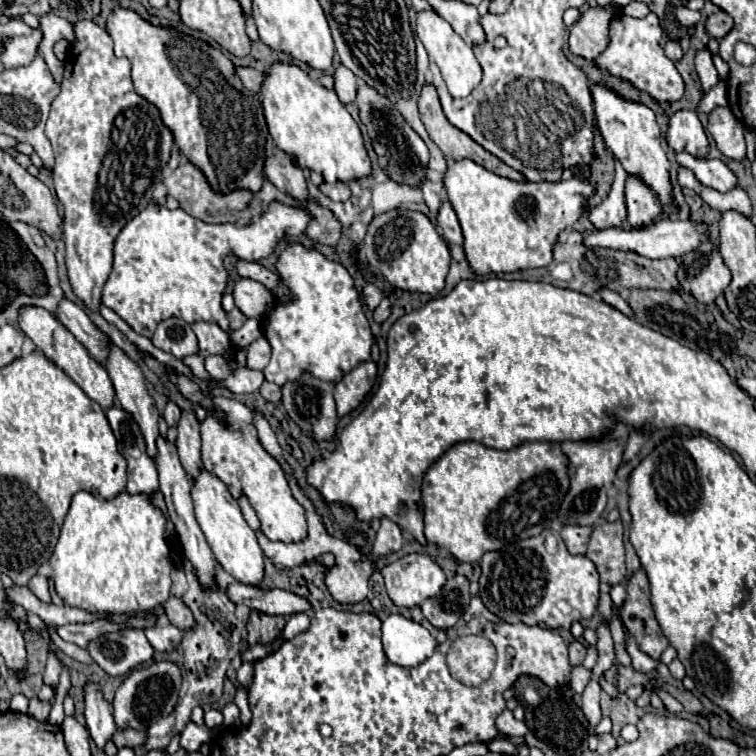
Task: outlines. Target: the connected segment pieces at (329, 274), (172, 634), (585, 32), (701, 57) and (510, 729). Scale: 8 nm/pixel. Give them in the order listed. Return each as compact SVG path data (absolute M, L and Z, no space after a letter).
M292 243L280 255L278 265L276 265L276 273L290 287L294 299L292 299L290 305L276 305L272 309L272 313L266 317L264 335L272 345L272 359L264 369L266 381L272 381L272 383L282 387L286 381L294 381L302 373L308 371L310 375L318 377L320 381L338 383L338 381L342 381L342 377L346 373L350 373L360 363L370 359L370 349L372 349L374 337L372 337L368 319L362 311L360 295L354 289L354 281L352 281L350 273L340 263L328 261L322 253L318 253L314 249L308 249L300 243Z
M164 623L164 625L154 625L154 627L148 627L146 629L146 637L150 641L150 645L156 649L156 651L162 651L162 653L172 653L180 647L180 641L184 637L184 631L180 631L178 627L170 625L170 623Z
M599 6L584 11L576 25L570 29L568 37L568 49L576 57L584 59L596 59L608 45L608 23L616 10L621 6Z
M704 47L696 53L696 71L698 71L698 77L702 81L704 91L708 91L710 87L714 87L718 83L718 71L712 63L712 55L710 55L708 47Z
M504 709L504 711L498 715L496 727L498 727L500 733L510 735L510 737L524 737L524 735L528 733L526 725L520 723L520 721L516 721L514 715L512 715L512 711L508 711L508 709Z

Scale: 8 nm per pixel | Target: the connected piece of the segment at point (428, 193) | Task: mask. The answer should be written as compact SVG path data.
M424 179L424 183L422 183L424 201L426 201L426 205L428 205L428 209L432 213L438 213L438 209L440 209L440 203L442 203L442 187L444 187L442 181L432 183L430 179Z

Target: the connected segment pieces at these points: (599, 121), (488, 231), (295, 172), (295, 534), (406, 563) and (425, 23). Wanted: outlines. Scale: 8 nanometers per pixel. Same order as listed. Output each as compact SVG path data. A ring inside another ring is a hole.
M596 85L592 91L592 97L594 97L596 125L604 137L606 147L622 163L622 167L626 169L628 175L638 177L642 183L646 183L656 193L656 199L660 201L664 213L668 213L668 215L678 213L678 207L672 197L670 163L668 163L664 149L660 147L660 129L658 129L652 109L648 109L646 105L624 101L604 85Z
M448 159L444 183L448 201L462 225L466 259L476 275L550 265L552 247L560 231L580 219L588 207L588 197L596 191L590 183L590 167L584 167L580 175L560 183L516 183L468 159Z
M278 151L274 157L266 161L264 167L266 177L286 195L298 199L298 201L308 201L310 195L306 191L306 179L302 175L302 169L294 165L294 157Z
M214 397L214 405L226 413L226 425L208 415L200 425L202 435L202 463L206 471L216 475L230 489L232 497L238 499L242 493L248 495L256 517L260 521L260 531L270 541L298 543L308 535L308 523L304 517L304 507L292 497L284 471L278 461L270 457L258 441L258 433L252 425L252 413L248 407L234 399Z
M406 555L382 569L388 595L400 609L420 607L424 599L436 597L446 583L444 571L428 555Z
M420 11L416 19L416 33L424 43L430 59L438 65L452 97L468 97L482 81L482 69L474 51L462 41L462 37L434 11Z

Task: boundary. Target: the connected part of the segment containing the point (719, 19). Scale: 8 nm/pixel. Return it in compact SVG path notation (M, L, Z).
M718 11L718 13L712 13L712 15L706 19L704 27L706 27L708 37L712 37L712 39L722 39L722 37L728 35L728 31L734 27L734 21L732 21L732 17L730 17L728 13Z

